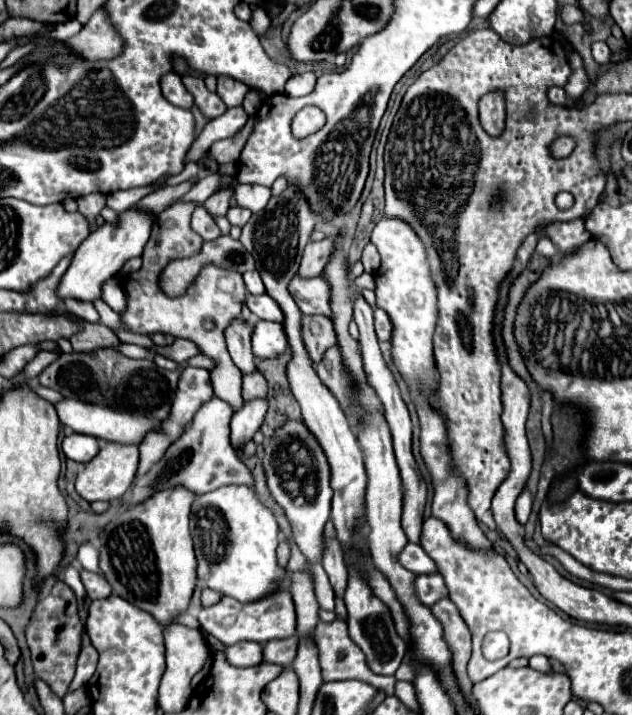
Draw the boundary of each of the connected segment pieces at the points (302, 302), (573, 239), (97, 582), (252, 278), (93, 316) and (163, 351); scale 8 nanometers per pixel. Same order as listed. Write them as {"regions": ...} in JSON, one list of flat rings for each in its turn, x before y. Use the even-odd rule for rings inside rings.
{"regions":[[[295,275,289,283,289,293,303,315,329,315,329,285,321,275,313,279,301,279]],[[575,219,575,221,567,221,567,223,551,223,547,227,547,235,561,249,561,253,575,251,579,247,579,243,585,243,591,239,589,231,585,229,583,219]],[[81,571,81,581,85,585,85,591,87,591,89,599,101,599,101,597,111,595,111,585,97,573]],[[247,271,247,273,243,273,243,279,245,279,245,287,247,287,249,293,253,293,253,295,265,293,263,281,261,281,261,277,259,277,257,271]],[[65,299,65,309,89,323,97,323,99,321,99,313,95,311,93,303,85,303,85,301,77,301,77,299]],[[175,339,173,345,165,345,165,347,155,345,155,347,149,349,149,351,151,351,153,355,163,355,163,357,173,359,173,361,177,361,177,363,185,363,189,357,193,357,193,355,199,353,197,345,191,343,191,341,185,341,185,339]]]}

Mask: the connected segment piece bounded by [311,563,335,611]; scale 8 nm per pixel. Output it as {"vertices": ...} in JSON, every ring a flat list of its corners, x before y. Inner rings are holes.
{"vertices":[[319,563,317,567,311,567,311,571,313,571,313,577,315,577,315,591,317,591,317,601,319,601,321,609,333,611,333,605,335,605,333,597,335,597,335,593,333,593,333,587,331,587,329,579,327,579,325,569]]}

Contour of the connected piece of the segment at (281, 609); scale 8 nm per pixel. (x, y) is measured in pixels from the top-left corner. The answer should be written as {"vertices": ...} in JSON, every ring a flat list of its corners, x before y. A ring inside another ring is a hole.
{"vertices":[[277,591,273,599,265,599,265,603,253,603,253,607,241,607,241,603,223,597,219,603,203,607,197,619,201,623,201,629,219,639,223,645,233,645,239,641,255,641,263,645,273,639,287,639,295,635,295,615,289,591]]}

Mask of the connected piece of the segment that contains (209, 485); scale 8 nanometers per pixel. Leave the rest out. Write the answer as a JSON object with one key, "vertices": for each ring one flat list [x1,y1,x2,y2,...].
{"vertices":[[213,395,205,403,205,407,201,407,195,413,187,431,183,431,183,435,167,449,165,457,157,465,153,465,153,469,147,475,137,479,135,487,131,489,133,499,131,499,129,507,145,501,149,495,153,495,161,489,175,487,175,485,185,485,187,489,195,491,197,495,215,491,217,487,223,487,223,485,255,487,253,473,237,457,237,451,233,451,233,447,229,443,229,421,231,421,231,417,233,417,233,407,229,403,225,403,223,399,219,399,217,395]]}

